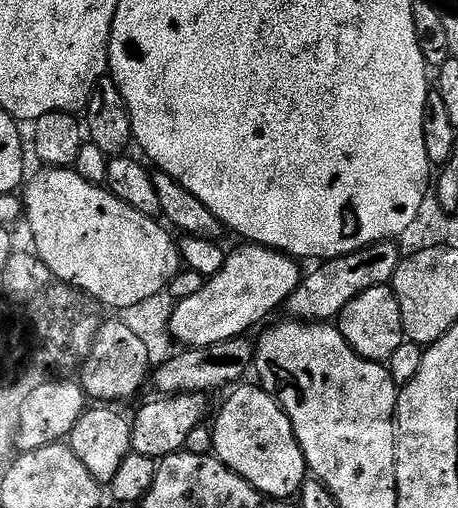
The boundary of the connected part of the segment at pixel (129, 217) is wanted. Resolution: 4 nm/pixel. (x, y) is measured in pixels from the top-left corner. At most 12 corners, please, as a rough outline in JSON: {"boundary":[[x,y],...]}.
{"boundary":[[73,168],[23,188],[35,253],[115,310],[182,271],[152,216]]}

